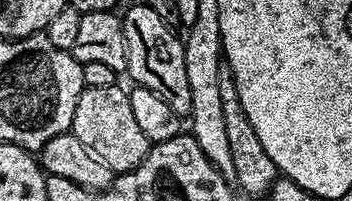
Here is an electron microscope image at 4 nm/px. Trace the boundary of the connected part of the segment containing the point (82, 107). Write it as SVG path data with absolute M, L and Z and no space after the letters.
M115 85L108 89L92 89L83 86L69 130L69 134L74 135L80 145L84 145L84 149L100 157L100 161L104 161L104 165L116 173L136 169L152 146L150 139L140 133L129 94L125 90L121 91L120 87Z

